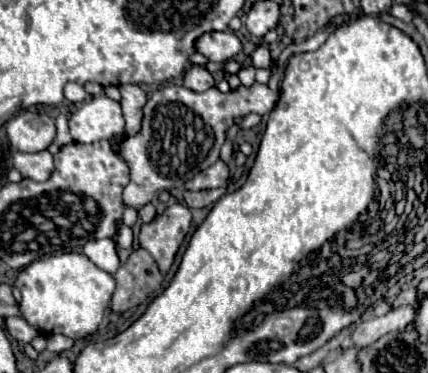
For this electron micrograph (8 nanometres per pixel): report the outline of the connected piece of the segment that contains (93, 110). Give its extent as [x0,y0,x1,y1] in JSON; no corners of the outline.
[69,94,125,144]

